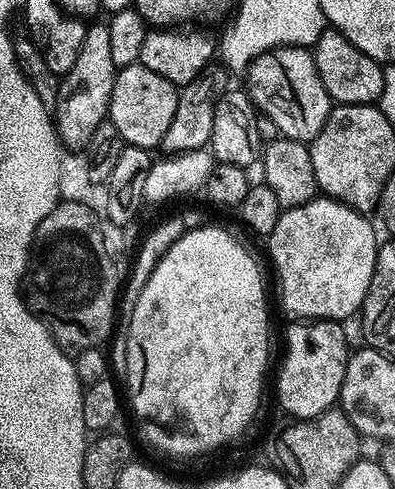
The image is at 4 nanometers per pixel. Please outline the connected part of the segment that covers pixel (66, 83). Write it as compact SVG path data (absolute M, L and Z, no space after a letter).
M103 21L93 25L91 23L85 30L84 41L72 69L60 82L55 122L62 142L68 148L70 146L86 148L95 129L106 120L116 72L116 65L111 58L111 35L108 24Z

